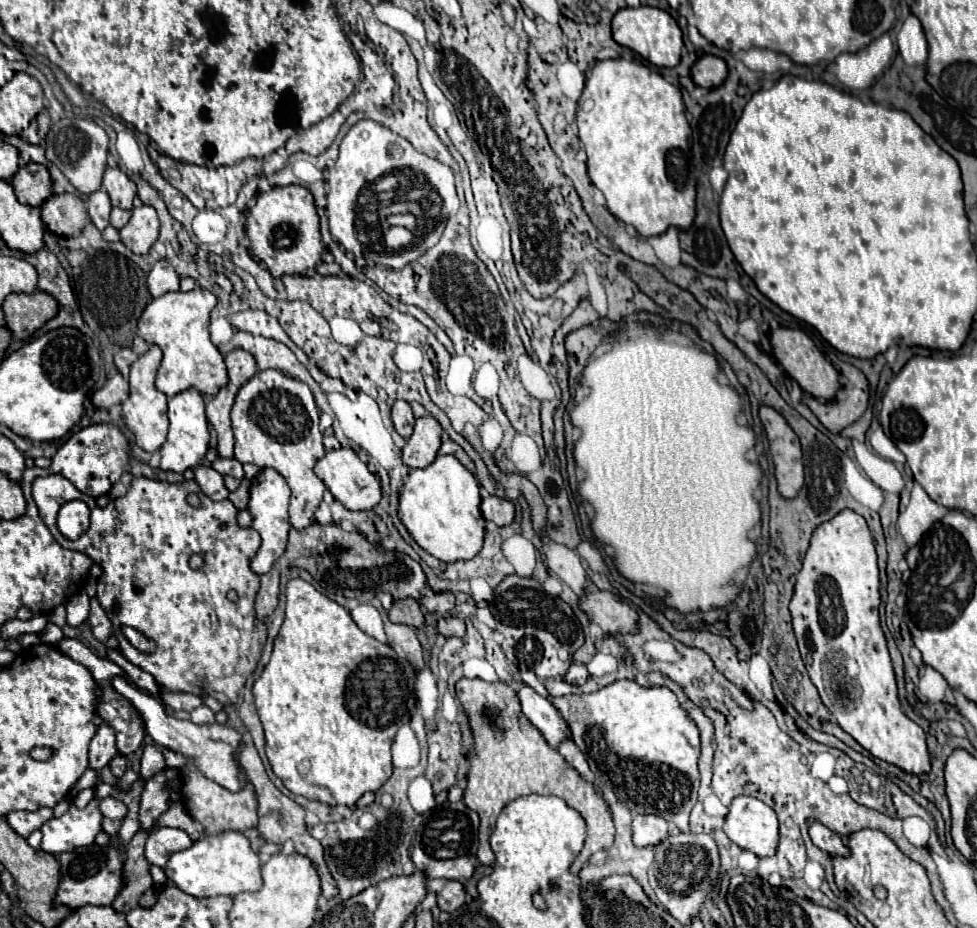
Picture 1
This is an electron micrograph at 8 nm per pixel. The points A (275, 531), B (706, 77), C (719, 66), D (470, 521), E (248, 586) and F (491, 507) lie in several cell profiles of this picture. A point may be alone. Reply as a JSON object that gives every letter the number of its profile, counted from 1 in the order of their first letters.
{"A":1,"B":2,"C":2,"D":3,"E":4,"F":5}

